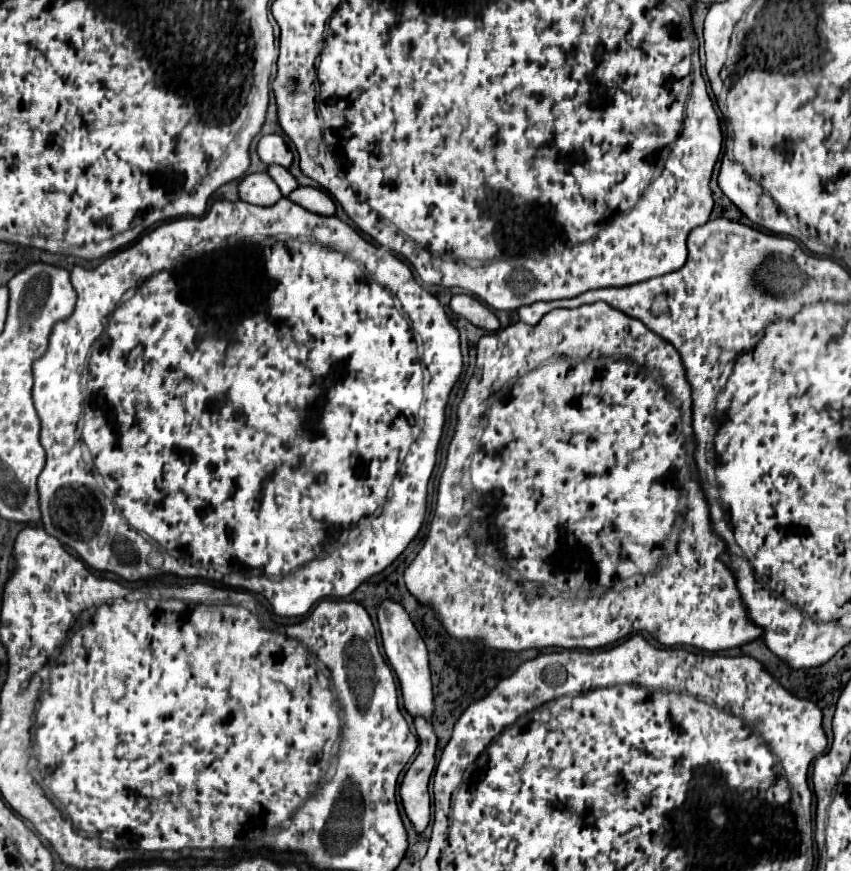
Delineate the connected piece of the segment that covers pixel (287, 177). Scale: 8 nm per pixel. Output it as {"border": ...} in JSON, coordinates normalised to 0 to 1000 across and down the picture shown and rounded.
{"border":[[[315,189],[313,199],[315,199],[315,201],[320,203],[320,208],[329,215],[329,219],[331,219],[334,226],[350,215],[350,210],[348,210],[348,206],[341,201],[341,196],[334,194],[334,192],[329,192],[329,189]]]}

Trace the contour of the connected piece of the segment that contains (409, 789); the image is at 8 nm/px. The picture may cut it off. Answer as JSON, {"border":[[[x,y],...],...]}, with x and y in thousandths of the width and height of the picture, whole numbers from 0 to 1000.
{"border":[[[498,823],[486,825],[486,835],[494,848],[491,867],[484,874],[482,883],[477,885],[472,901],[470,901],[470,915],[475,931],[479,940],[486,945],[489,954],[496,956],[501,947],[505,945],[505,910],[503,910],[503,897],[512,876],[512,853],[515,846],[510,842],[508,828]]]}

